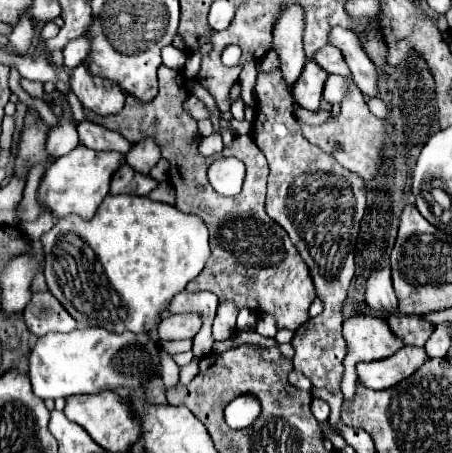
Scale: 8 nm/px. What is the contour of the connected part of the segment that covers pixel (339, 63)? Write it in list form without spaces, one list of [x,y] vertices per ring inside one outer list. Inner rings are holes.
[[[325,45],[323,49],[319,49],[319,53],[315,53],[313,59],[327,73],[335,73],[335,75],[343,75],[343,77],[351,75],[341,51],[335,49],[333,45]]]

